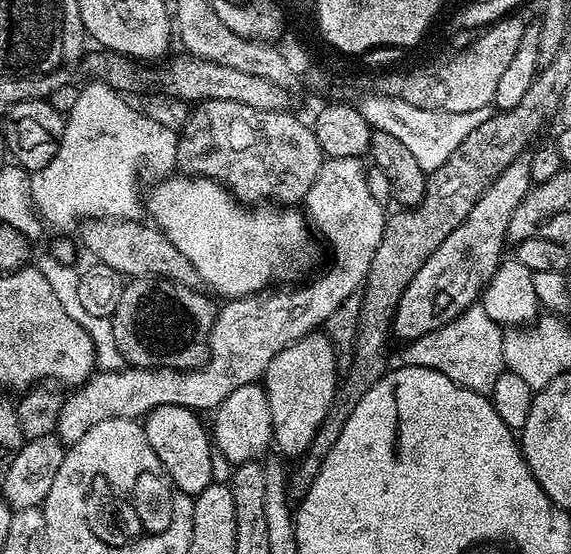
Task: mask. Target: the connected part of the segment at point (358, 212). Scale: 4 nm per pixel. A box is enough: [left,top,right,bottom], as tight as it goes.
[57,158,387,445]

